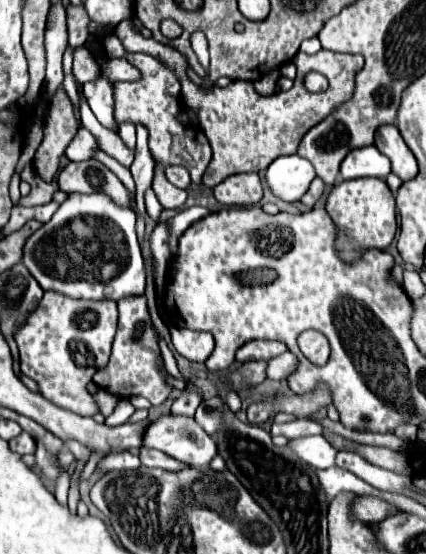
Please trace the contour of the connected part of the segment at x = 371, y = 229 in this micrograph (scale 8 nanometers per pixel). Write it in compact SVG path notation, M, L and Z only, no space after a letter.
M350 179L332 187L326 197L326 213L334 221L338 233L334 247L342 261L352 263L368 249L386 249L396 235L396 205L394 195L384 179Z

